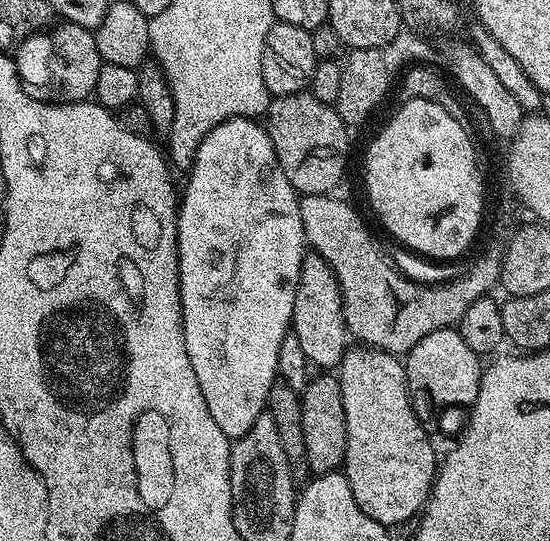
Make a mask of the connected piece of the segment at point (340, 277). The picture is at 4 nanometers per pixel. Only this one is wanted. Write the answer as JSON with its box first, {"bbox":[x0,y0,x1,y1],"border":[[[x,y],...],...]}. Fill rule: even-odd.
{"bbox":[300,194,503,354],"border":[[[337,194],[301,196],[300,201],[306,245],[331,266],[341,291],[345,330],[366,348],[408,354],[431,330],[460,325],[467,306],[498,287],[503,267],[500,255],[483,257],[466,276],[461,274],[445,283],[420,284],[394,267],[393,260],[387,252],[385,256],[369,233],[364,218]]]}

